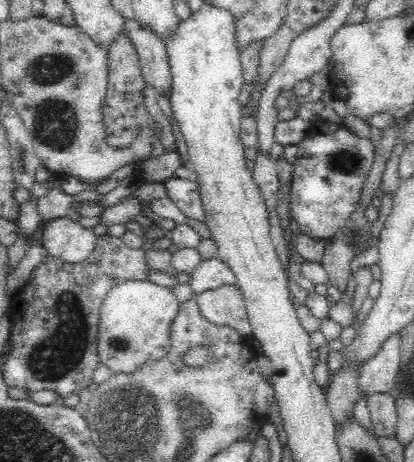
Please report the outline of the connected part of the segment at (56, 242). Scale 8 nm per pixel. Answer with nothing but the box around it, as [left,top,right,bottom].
[42,214,99,264]

